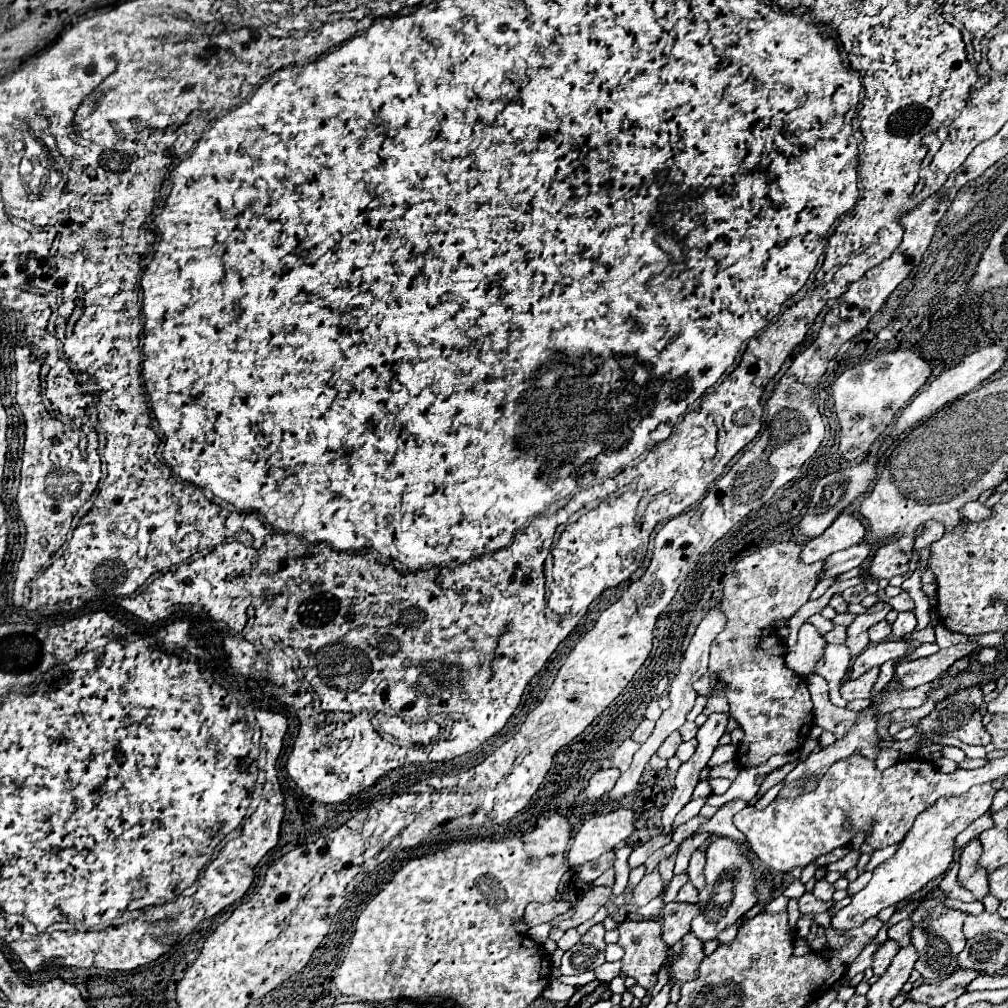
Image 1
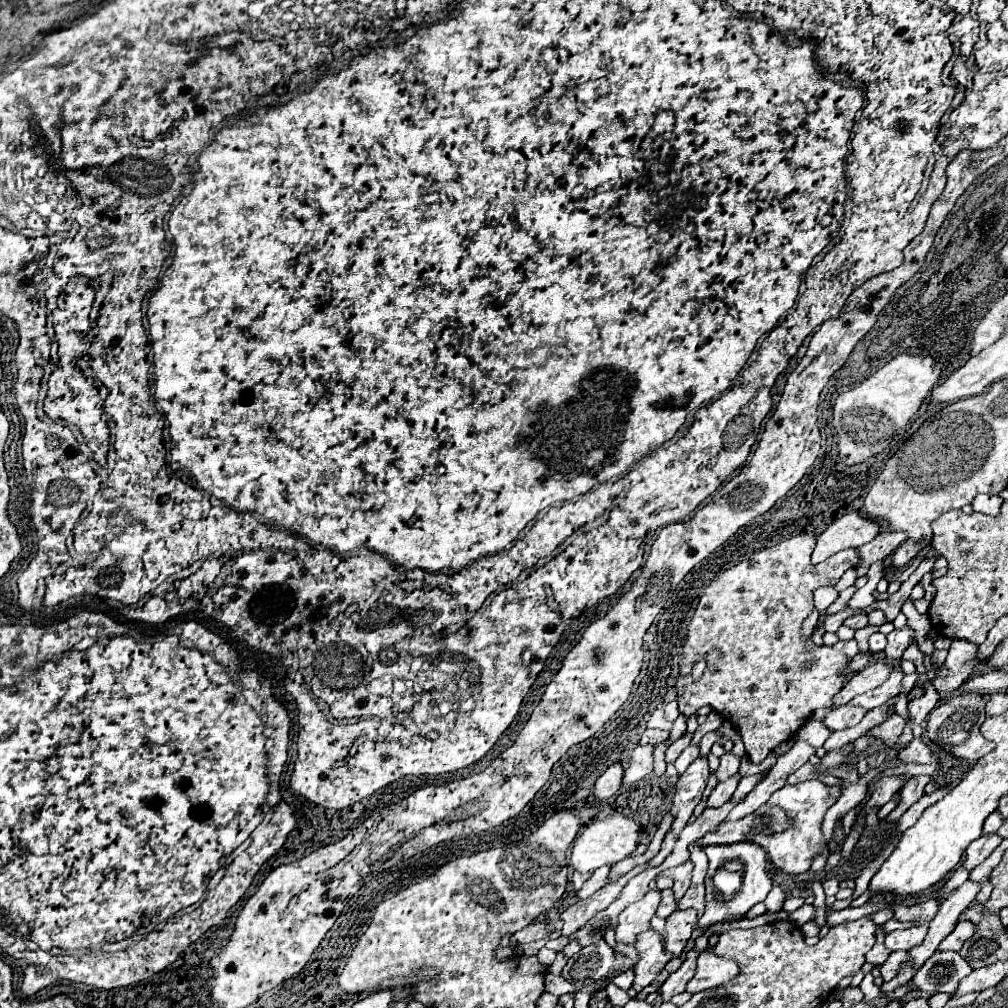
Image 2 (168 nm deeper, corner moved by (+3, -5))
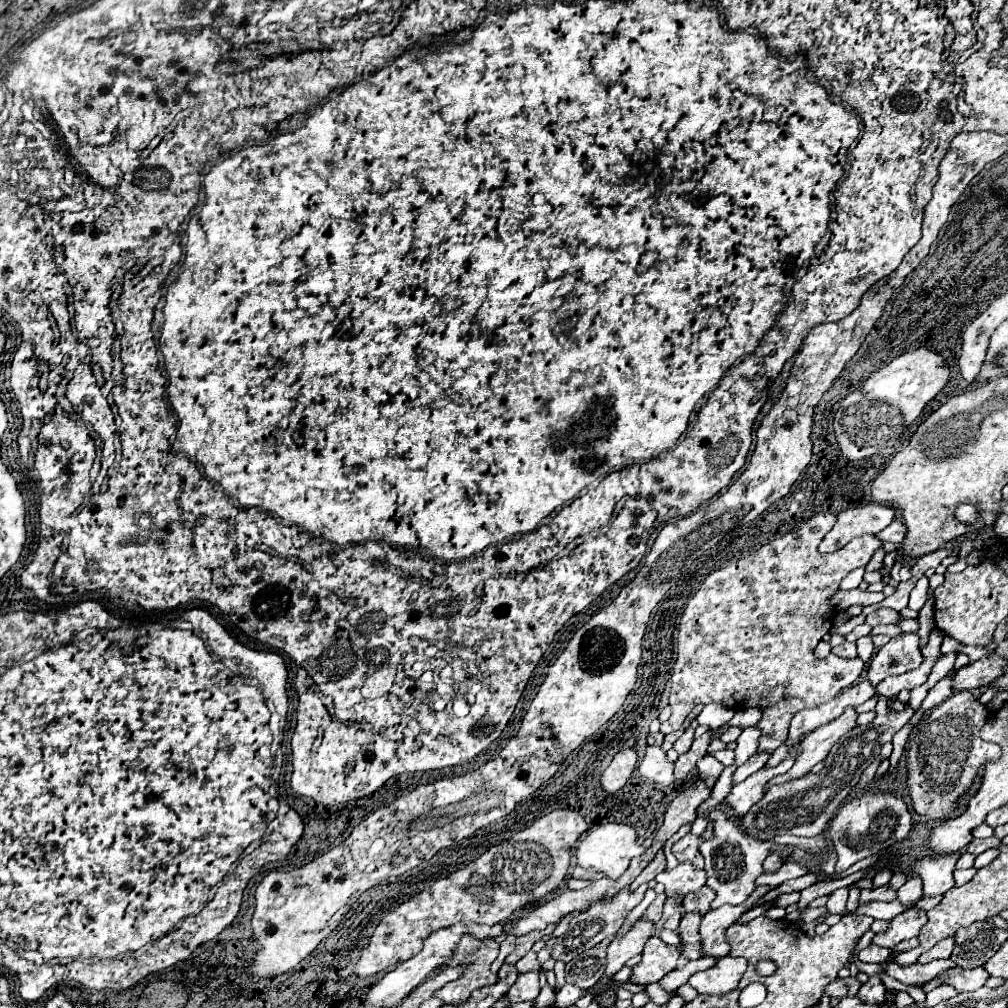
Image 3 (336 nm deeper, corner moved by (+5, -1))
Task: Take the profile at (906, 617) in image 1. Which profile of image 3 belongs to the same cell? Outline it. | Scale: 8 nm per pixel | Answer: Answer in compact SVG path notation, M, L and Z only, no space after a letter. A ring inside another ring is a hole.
M902 633L892 637L870 661L868 679L872 685L878 685L888 675L900 675L920 667L922 653L918 649L918 635L916 633Z

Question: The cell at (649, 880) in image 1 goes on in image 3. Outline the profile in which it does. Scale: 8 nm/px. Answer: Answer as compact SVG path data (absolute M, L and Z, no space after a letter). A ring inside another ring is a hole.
M640 917L622 937L620 937L620 933L616 933L608 945L608 967L606 967L604 975L612 977L616 971L620 971L628 959L632 959L634 955L638 955L644 949L646 939L650 935L654 935L654 931L656 931L654 923Z

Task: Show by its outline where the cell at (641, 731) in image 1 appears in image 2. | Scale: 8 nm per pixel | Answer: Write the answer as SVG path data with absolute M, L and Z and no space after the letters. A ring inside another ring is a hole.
M646 729L644 731L644 735L642 735L642 739L640 739L640 743L642 745L658 745L658 743L662 743L662 741L666 741L670 737L670 731L660 731L660 729Z

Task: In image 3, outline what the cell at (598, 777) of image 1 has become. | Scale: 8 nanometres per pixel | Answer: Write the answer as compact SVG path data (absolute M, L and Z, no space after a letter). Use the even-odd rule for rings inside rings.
M626 749L626 751L616 753L612 763L606 767L606 771L600 777L602 789L608 793L622 789L626 785L628 777L632 775L632 771L636 769L636 761L638 761L638 753L634 749Z

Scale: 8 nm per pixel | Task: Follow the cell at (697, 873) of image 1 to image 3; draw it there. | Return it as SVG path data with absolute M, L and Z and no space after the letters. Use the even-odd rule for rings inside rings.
M688 833L688 835L682 837L678 843L674 843L672 853L674 853L674 857L676 857L680 863L686 863L686 861L688 861L688 863L692 863L696 869L704 869L704 859L702 859L702 855L700 855L700 851L698 851L700 843L702 843L700 837Z

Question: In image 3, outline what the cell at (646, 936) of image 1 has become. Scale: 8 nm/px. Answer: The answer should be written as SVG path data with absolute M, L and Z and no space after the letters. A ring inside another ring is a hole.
M650 937L642 951L642 961L632 969L630 981L636 985L658 983L668 971L676 969L676 959L680 957L680 949L674 945L666 945L660 937Z

